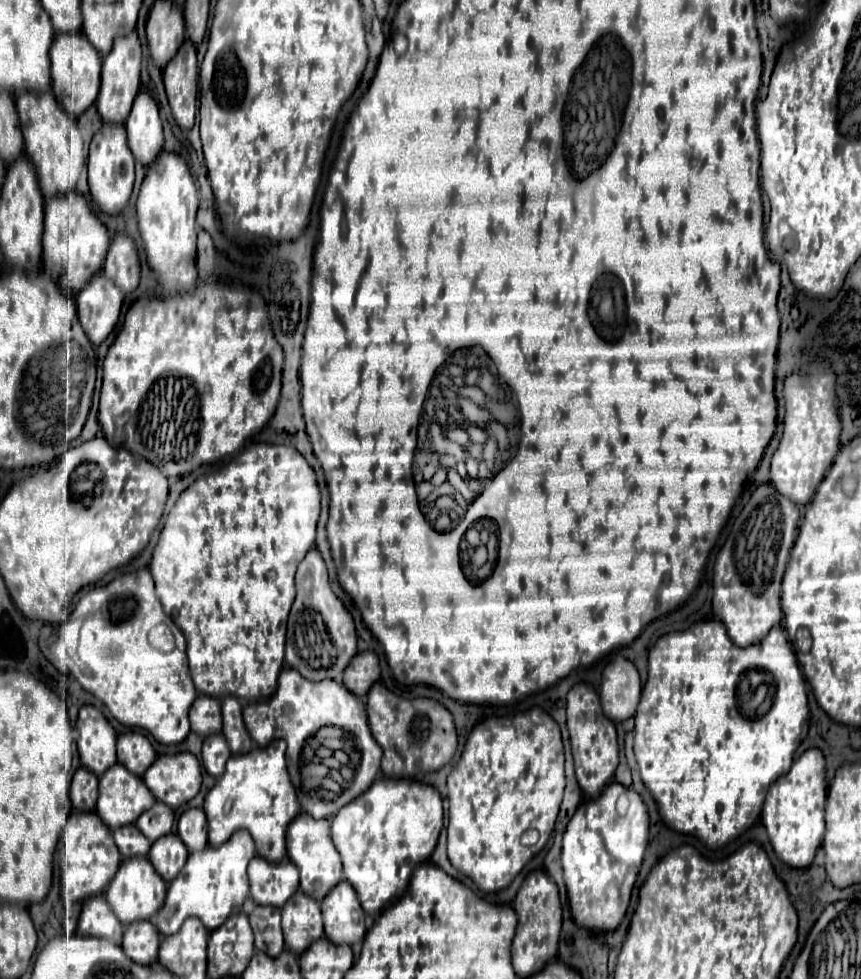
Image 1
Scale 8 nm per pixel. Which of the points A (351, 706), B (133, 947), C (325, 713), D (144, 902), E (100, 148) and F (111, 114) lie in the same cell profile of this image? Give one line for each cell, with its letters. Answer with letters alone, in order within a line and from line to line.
A C
B
D
E
F

